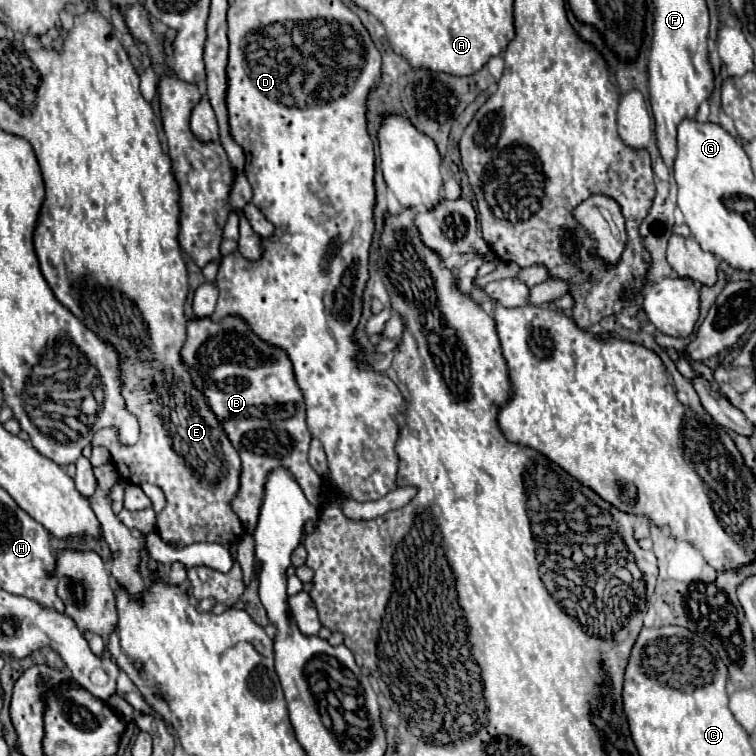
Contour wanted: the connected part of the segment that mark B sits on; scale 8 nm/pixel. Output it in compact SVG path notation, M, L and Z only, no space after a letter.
M208 317L204 319L192 319L186 331L186 343L180 351L182 363L188 367L188 373L192 375L192 383L196 383L198 391L204 391L204 397L208 399L208 407L212 407L212 413L216 419L220 419L220 425L224 427L224 433L228 435L230 443L236 447L240 455L240 491L236 493L236 499L232 499L232 509L244 523L244 531L252 533L258 521L258 511L264 495L264 481L270 469L274 467L288 467L296 481L300 483L304 495L308 501L316 507L324 503L324 483L322 477L310 467L308 463L308 447L310 447L310 433L306 427L306 409L304 409L304 397L302 391L296 385L292 363L286 357L282 349L276 349L272 345L266 345L260 341L242 319L238 317L226 317L222 323L212 323Z

